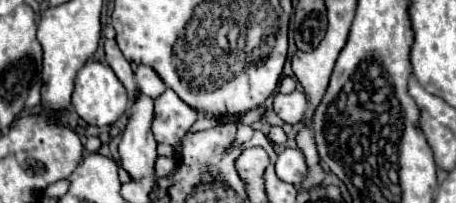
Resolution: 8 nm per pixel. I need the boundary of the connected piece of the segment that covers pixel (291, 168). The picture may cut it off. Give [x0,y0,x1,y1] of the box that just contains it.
[276,149,308,187]

